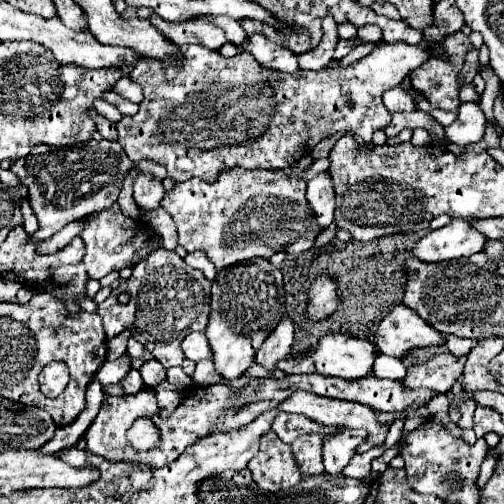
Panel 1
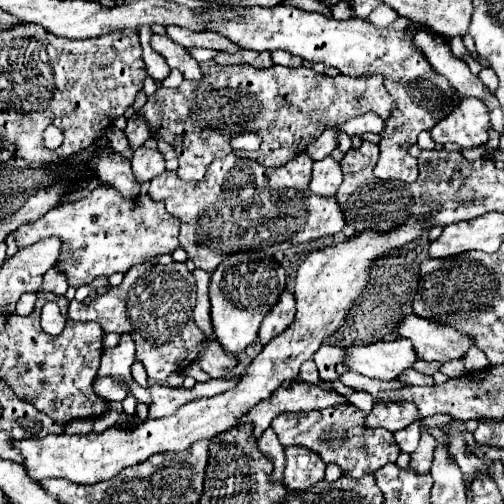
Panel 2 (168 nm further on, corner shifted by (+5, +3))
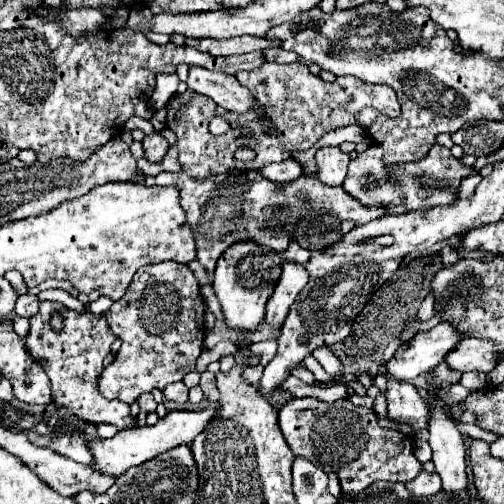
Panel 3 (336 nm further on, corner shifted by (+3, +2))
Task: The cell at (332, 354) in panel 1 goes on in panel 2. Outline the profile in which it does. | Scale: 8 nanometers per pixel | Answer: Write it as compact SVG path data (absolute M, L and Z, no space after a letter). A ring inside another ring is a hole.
M378 340L362 346L346 346L344 352L342 364L348 366L348 370L378 380L394 380L402 370L412 368L418 360L412 352L410 340Z

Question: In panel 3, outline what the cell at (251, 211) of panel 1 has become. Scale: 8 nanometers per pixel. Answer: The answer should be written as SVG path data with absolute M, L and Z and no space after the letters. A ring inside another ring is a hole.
M230 169L228 173L218 173L206 177L206 181L198 181L188 177L184 171L180 173L160 173L156 177L156 185L176 185L180 189L180 201L186 211L188 223L194 229L198 261L202 267L212 273L218 257L236 241L244 237L252 237L258 243L266 235L266 229L274 229L284 233L290 241L296 231L296 221L300 211L312 209L328 209L338 221L354 221L356 225L364 225L372 219L384 217L386 209L382 205L362 205L352 195L348 195L342 187L328 187L316 177L300 177L290 185L278 189L276 183L262 177L258 171L238 171Z

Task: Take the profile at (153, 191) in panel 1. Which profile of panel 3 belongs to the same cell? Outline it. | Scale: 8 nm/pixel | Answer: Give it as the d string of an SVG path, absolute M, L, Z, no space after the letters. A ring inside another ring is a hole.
M158 131L146 135L144 141L142 141L142 145L146 149L146 159L152 161L152 163L158 163L166 155L166 151L170 147L170 143L166 141L166 137L162 133L158 133Z

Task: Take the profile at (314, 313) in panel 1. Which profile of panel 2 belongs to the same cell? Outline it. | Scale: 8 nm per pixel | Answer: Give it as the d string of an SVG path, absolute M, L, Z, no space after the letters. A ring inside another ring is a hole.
M408 220L404 228L396 228L396 232L388 232L384 236L376 232L362 232L346 242L338 242L332 246L324 246L312 250L298 268L296 276L296 318L290 324L288 332L270 340L262 352L250 362L246 374L238 380L232 390L226 390L212 398L194 400L182 406L176 414L156 420L140 422L134 432L120 432L116 428L104 430L102 434L84 434L84 436L68 436L68 434L50 434L42 440L28 438L12 442L16 450L20 450L24 458L24 470L32 480L42 478L64 478L74 484L96 484L102 480L114 478L122 468L144 462L152 454L158 452L180 452L190 448L198 440L208 440L212 436L222 434L236 420L250 412L258 402L266 400L284 380L292 380L298 376L302 362L310 360L314 352L320 348L324 338L334 334L360 290L368 284L368 268L372 260L390 254L396 248L416 240L422 236L426 228L420 228L416 220Z

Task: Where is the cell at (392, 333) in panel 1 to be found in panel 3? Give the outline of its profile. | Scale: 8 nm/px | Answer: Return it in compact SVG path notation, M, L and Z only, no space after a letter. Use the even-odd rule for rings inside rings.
M462 337L458 347L448 353L446 363L460 371L480 371L480 373L490 373L496 363L498 363L498 351L494 349L494 341L490 339L476 339L476 337Z

